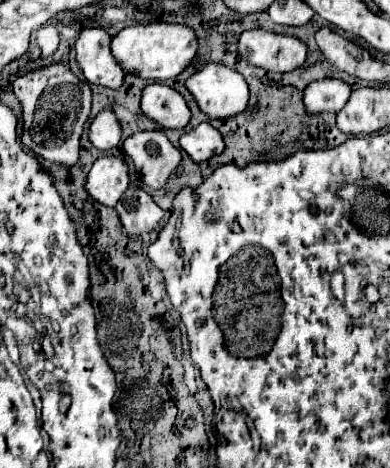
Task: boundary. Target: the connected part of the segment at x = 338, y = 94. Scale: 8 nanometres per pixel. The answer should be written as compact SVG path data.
M339 79L315 81L305 89L303 105L309 115L339 113L351 95L351 87Z

